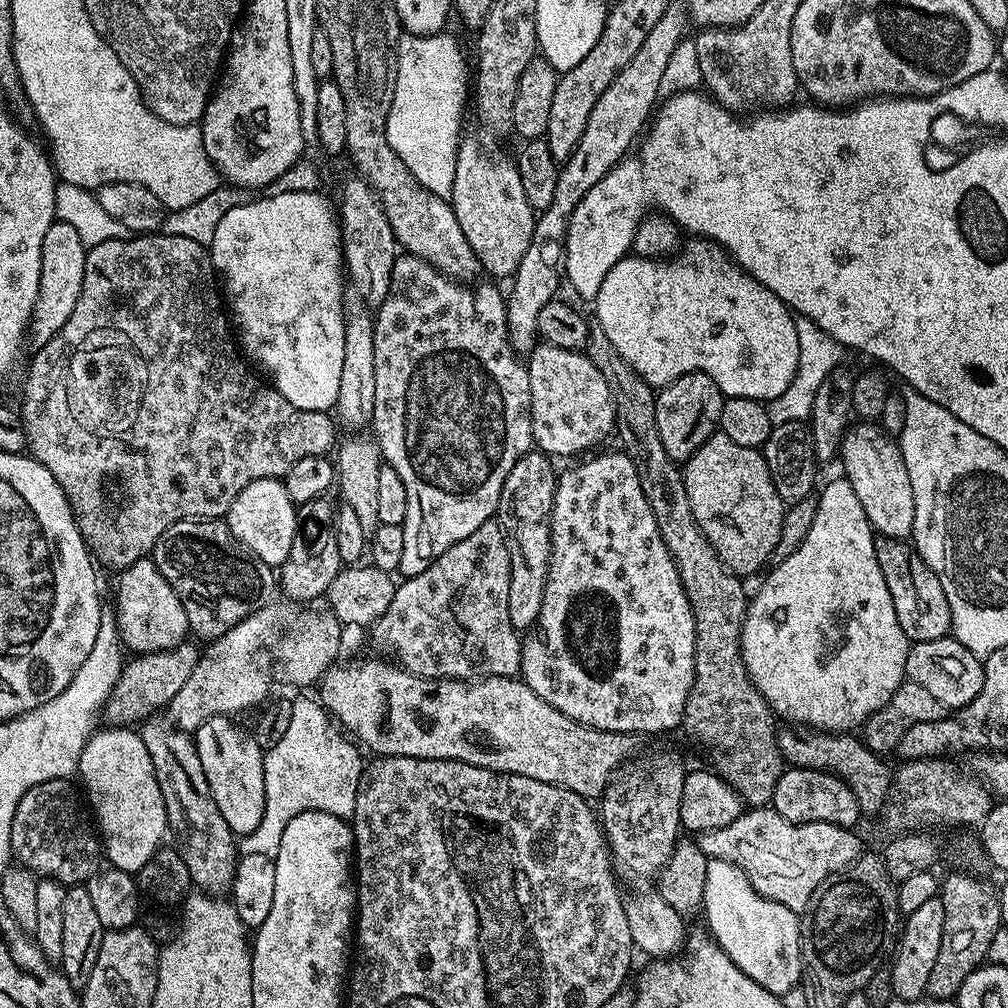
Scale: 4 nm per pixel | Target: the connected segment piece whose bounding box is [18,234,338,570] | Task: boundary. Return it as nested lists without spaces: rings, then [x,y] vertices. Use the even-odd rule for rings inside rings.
[[[136,234],[128,240],[111,240],[89,248],[86,274],[82,278],[82,294],[78,294],[78,302],[74,302],[74,311],[70,313],[70,318],[66,318],[66,326],[62,326],[62,330],[58,330],[58,334],[50,342],[39,345],[35,351],[36,357],[33,358],[32,365],[28,368],[28,377],[24,380],[24,401],[18,404],[28,435],[27,451],[32,459],[46,466],[50,474],[54,474],[54,478],[68,495],[72,511],[78,517],[80,532],[94,549],[99,563],[101,560],[104,564],[113,564],[116,570],[129,568],[134,562],[145,559],[156,545],[156,539],[169,525],[180,520],[223,517],[230,502],[234,502],[234,498],[238,498],[238,494],[242,494],[242,490],[246,490],[250,482],[258,482],[262,478],[283,478],[290,466],[294,466],[294,462],[302,462],[302,458],[328,456],[338,440],[338,424],[335,419],[331,420],[333,417],[329,413],[307,412],[294,407],[286,402],[286,398],[282,398],[280,392],[265,381],[264,385],[244,365],[245,357],[238,351],[229,317],[222,307],[222,296],[214,279],[209,249],[190,238]],[[106,474],[108,488],[102,490],[102,480],[106,480]]]

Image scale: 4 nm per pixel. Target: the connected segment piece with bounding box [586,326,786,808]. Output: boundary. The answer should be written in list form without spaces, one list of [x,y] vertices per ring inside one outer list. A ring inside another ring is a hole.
[[[599,326],[589,327],[586,355],[594,362],[594,366],[598,366],[598,374],[606,378],[606,386],[610,386],[612,400],[616,404],[614,432],[617,437],[620,435],[619,447],[631,456],[638,470],[638,482],[642,482],[642,494],[646,494],[646,502],[650,502],[654,522],[658,522],[662,542],[666,542],[666,550],[670,550],[672,560],[680,575],[680,581],[686,590],[686,598],[694,614],[696,623],[694,682],[686,698],[682,721],[683,731],[688,731],[689,738],[694,743],[701,744],[708,751],[708,756],[712,759],[713,764],[711,767],[716,775],[721,776],[740,795],[745,805],[753,808],[771,805],[774,786],[778,786],[778,778],[784,773],[786,761],[776,741],[778,724],[774,719],[774,713],[754,686],[752,679],[749,678],[740,653],[744,615],[748,612],[750,599],[749,593],[744,593],[745,581],[735,572],[728,571],[727,566],[718,558],[714,546],[710,546],[706,534],[702,534],[698,522],[694,522],[694,510],[690,510],[690,494],[686,494],[681,465],[672,460],[670,454],[666,454],[666,446],[662,446],[662,438],[658,438],[656,392],[652,385],[647,384],[641,378],[638,370],[634,370],[634,366],[630,366],[630,362],[626,362],[626,358],[622,358],[618,350],[614,350],[614,342],[606,338],[606,334]]]

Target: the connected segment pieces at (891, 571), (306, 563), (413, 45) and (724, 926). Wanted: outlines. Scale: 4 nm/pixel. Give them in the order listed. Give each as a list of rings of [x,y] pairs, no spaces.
[[[877,539],[876,553],[878,554],[878,566],[882,566],[882,578],[886,578],[886,590],[890,590],[890,598],[894,602],[894,610],[898,614],[898,626],[908,635],[909,641],[933,640],[949,635],[952,630],[952,615],[950,614],[950,602],[946,602],[946,594],[942,590],[942,582],[926,566],[919,551],[911,548],[911,543],[902,540]]]
[[[328,498],[311,500],[299,505],[298,520],[301,525],[312,524],[294,538],[294,546],[290,548],[290,558],[278,570],[278,588],[282,593],[294,600],[316,600],[325,595],[341,570],[340,555],[336,530],[332,523],[336,519],[337,505],[331,504]]]
[[[441,30],[433,34],[433,36],[413,36],[404,34],[400,37],[400,44],[396,48],[396,85],[394,86],[394,102],[390,102],[390,114],[386,118],[386,138],[390,142],[390,146],[394,150],[394,154],[398,154],[398,158],[402,160],[406,166],[406,170],[410,172],[412,177],[420,183],[423,188],[430,190],[435,196],[443,198],[451,197],[452,187],[454,186],[454,166],[458,158],[458,150],[462,133],[460,127],[464,124],[464,103],[470,100],[470,64],[464,61],[464,52],[460,49],[460,44],[452,36],[447,36],[447,31]]]
[[[709,860],[702,916],[708,919],[706,928],[711,939],[732,959],[734,966],[754,978],[762,990],[770,990],[770,994],[782,998],[801,983],[801,917],[786,906],[759,896],[738,865]]]

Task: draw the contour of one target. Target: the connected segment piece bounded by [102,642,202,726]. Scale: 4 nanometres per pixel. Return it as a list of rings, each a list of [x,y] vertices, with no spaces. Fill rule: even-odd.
[[[191,642],[163,648],[160,652],[133,655],[125,663],[110,698],[104,704],[103,719],[108,719],[105,721],[112,726],[136,726],[157,713],[154,711],[158,708],[167,709],[174,694],[178,694],[178,690],[182,690],[186,683],[186,678],[190,678],[201,655],[201,649],[196,649]]]

